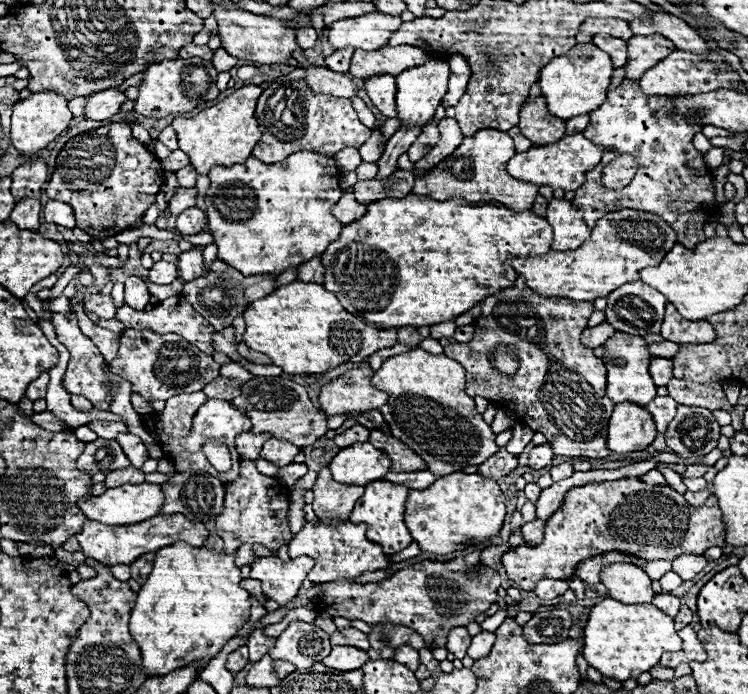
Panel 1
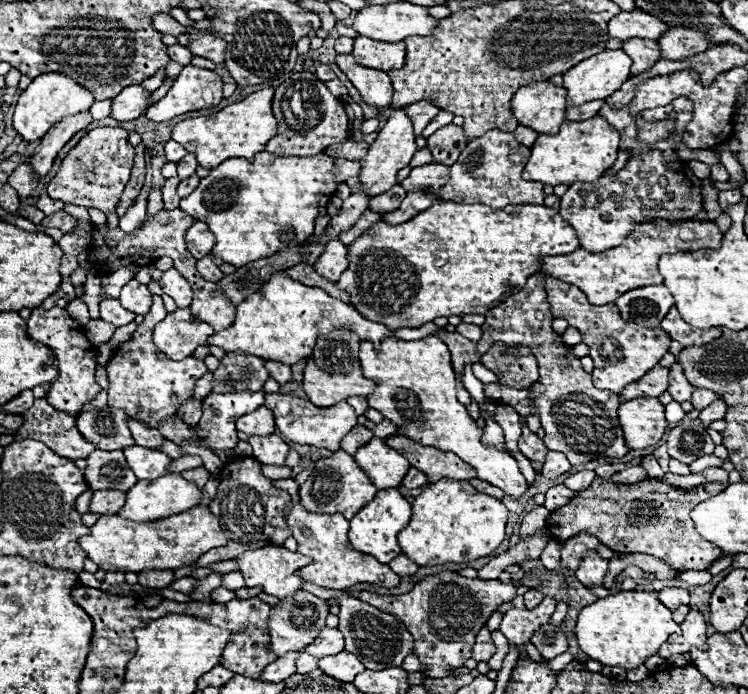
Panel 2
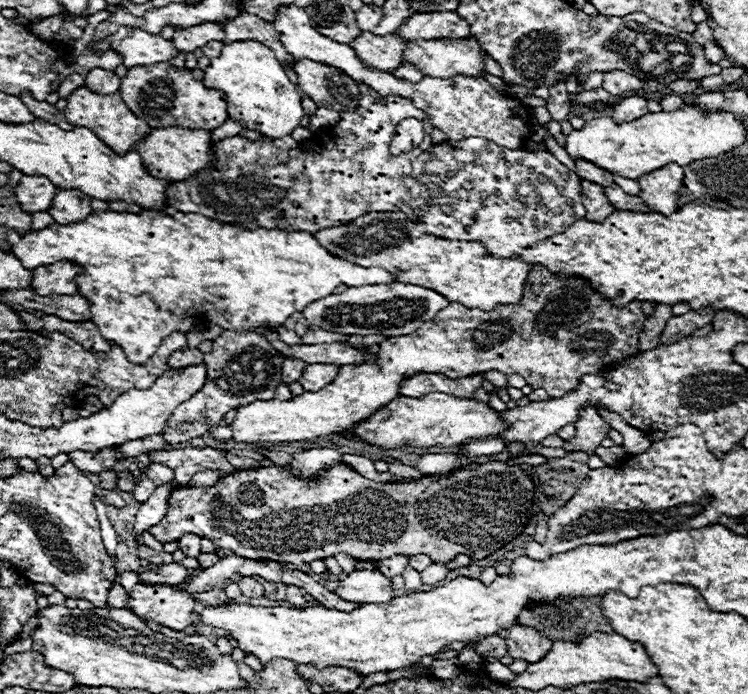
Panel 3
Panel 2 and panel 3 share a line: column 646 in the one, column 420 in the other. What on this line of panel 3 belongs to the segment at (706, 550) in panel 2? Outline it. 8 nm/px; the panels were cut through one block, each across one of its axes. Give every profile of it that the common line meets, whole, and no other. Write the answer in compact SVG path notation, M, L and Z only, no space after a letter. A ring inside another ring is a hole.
M498 460L484 464L474 462L444 476L424 476L418 482L394 484L376 484L346 464L332 466L314 480L298 480L290 476L288 470L276 466L254 468L228 474L208 488L174 488L168 498L166 516L156 526L150 526L148 532L162 544L180 540L184 534L198 534L216 544L216 554L220 558L250 556L250 560L264 558L274 562L310 564L312 560L324 560L344 552L356 560L426 554L432 562L440 564L446 564L458 554L466 554L476 562L524 532L526 524L532 520L534 492L534 480L520 468L520 464L510 466L508 462Z

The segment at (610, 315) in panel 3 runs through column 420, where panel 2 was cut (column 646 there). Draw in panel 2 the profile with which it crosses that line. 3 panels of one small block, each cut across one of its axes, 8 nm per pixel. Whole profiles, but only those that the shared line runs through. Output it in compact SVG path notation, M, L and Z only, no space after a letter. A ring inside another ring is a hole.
M544 276L544 288L554 318L564 318L568 326L582 334L582 342L590 346L590 356L594 360L592 380L600 390L618 394L626 384L636 382L640 376L644 376L644 372L648 372L648 368L656 366L670 348L672 340L666 332L662 332L662 328L642 328L642 324L628 324L620 316L616 304L596 308L588 304L586 296L578 288L572 288L572 284L564 284L560 280L552 280L550 276Z

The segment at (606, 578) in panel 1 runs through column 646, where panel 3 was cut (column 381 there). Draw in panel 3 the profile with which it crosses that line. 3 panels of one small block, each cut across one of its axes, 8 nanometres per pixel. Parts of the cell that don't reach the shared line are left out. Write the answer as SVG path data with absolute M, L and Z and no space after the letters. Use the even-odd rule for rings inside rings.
M356 570L346 576L334 592L348 602L380 604L392 600L390 578L384 578L378 570Z

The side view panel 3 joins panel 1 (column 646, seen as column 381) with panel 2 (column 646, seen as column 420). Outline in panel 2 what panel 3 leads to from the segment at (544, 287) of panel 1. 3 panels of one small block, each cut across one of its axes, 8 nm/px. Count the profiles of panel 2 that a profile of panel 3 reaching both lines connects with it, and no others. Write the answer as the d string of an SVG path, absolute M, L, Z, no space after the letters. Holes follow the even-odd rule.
M656 220L656 222L646 222L640 224L622 246L610 248L606 252L586 252L582 248L562 254L562 256L544 256L542 260L542 274L552 276L556 280L568 282L572 286L578 286L590 304L594 306L604 306L610 302L616 302L624 292L632 288L642 288L650 284L662 284L660 274L658 274L658 258L662 254L674 254L674 252L686 252L686 250L696 250L698 242L708 242L710 236L710 250L720 248L722 244L722 232L720 228L710 222L710 220L692 220L692 230L696 238L692 242L680 240L680 228L682 222L666 222L666 220Z

